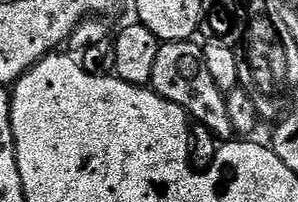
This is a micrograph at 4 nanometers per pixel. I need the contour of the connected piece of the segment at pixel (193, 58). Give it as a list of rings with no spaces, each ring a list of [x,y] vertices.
[[[195,40],[165,41],[154,63],[154,75],[150,82],[152,92],[165,97],[170,103],[182,107],[193,122],[201,121],[214,136],[228,139],[233,136],[232,120],[228,114],[225,90],[214,83],[204,62],[203,48]]]

